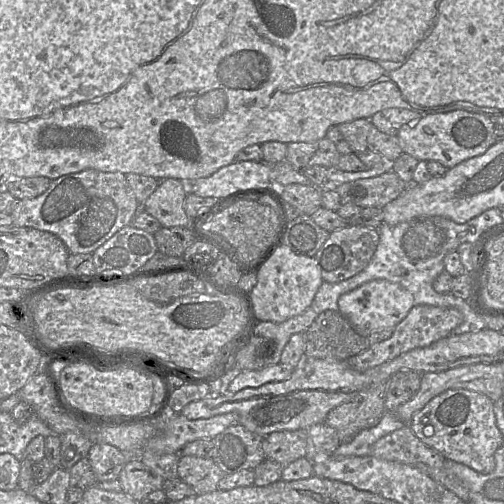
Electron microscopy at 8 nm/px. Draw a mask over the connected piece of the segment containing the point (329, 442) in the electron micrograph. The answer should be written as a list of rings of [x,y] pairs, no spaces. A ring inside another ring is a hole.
[[[324,422],[304,429],[307,432],[305,457],[312,463],[323,462],[329,459],[338,446],[341,445],[336,430]]]

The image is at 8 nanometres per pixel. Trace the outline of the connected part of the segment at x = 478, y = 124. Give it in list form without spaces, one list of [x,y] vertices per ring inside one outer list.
[[[454,110],[429,113],[418,120],[410,121],[400,127],[397,137],[402,153],[407,153],[418,161],[435,160],[450,169],[486,152],[495,143],[493,131],[494,123],[490,117],[467,110]]]

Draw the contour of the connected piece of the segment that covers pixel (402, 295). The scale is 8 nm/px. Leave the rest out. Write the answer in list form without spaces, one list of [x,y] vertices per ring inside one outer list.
[[[385,279],[368,281],[352,291],[342,294],[338,299],[338,311],[349,321],[361,336],[395,328],[414,306],[414,297],[400,284]]]

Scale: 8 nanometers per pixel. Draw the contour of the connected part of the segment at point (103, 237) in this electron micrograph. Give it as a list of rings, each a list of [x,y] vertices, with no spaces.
[[[87,169],[52,180],[42,195],[17,201],[10,215],[14,226],[56,235],[70,254],[92,254],[119,230],[131,225],[137,208],[137,198],[123,173]]]

